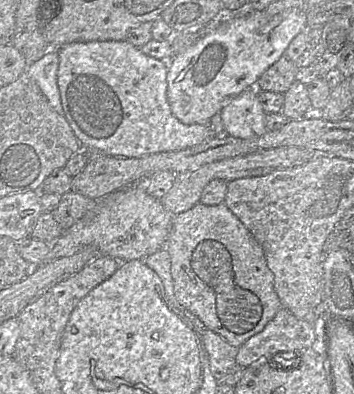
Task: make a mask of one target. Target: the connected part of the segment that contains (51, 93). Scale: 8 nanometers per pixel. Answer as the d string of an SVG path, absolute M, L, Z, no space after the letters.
M49 49L38 61L29 64L26 74L33 79L48 100L50 106L63 114L60 92L57 84L59 55L57 49Z

